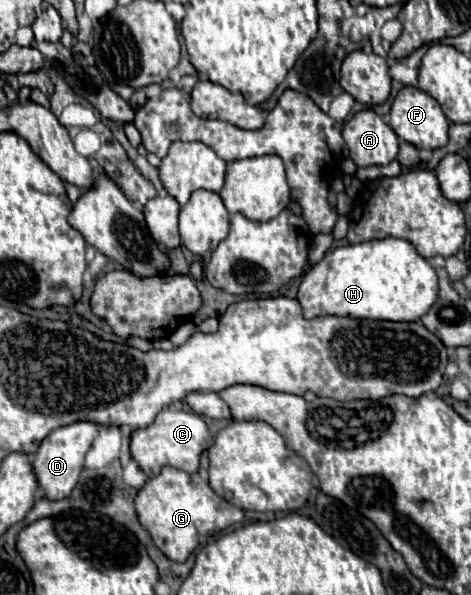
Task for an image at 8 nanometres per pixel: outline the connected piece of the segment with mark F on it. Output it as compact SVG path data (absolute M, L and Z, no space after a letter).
M405 86L401 88L401 92L395 96L393 106L391 106L391 114L389 114L389 126L395 130L395 134L399 138L403 138L405 142L417 146L419 150L435 150L447 144L447 128L449 128L449 120L445 118L443 110L439 108L439 102L435 98L431 98L429 94L425 94L419 88L413 86Z

